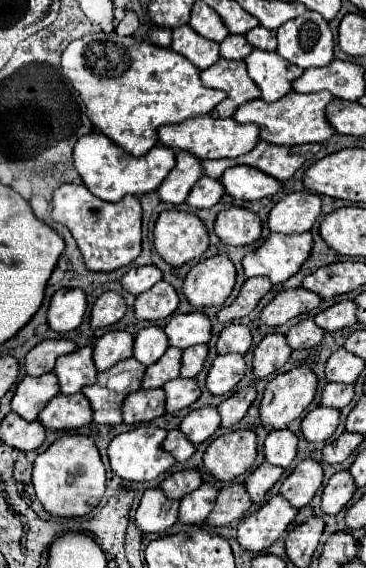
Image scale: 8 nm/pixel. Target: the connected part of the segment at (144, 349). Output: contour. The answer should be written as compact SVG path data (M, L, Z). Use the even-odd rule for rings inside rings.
M148 326L134 336L134 358L144 366L154 364L168 350L168 340L162 328Z

